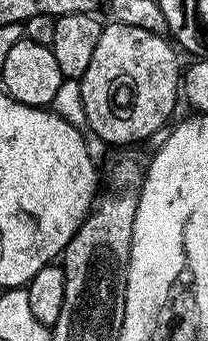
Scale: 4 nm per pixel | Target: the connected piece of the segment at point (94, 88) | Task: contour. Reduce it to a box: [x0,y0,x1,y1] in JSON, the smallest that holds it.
[80,21,180,144]

